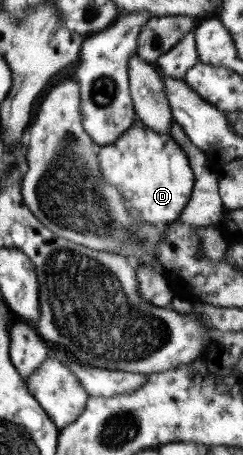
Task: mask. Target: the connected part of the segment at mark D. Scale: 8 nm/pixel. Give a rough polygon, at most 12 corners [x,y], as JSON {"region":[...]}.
{"region":[[140,118],[97,160],[135,220],[170,224],[190,201],[186,153]]}

